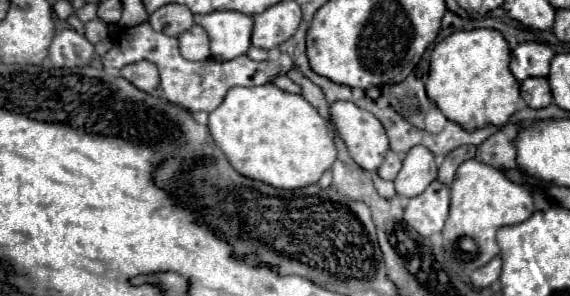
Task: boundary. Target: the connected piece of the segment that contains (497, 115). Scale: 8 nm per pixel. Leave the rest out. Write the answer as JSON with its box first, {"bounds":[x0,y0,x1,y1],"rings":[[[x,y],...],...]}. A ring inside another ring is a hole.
{"bounds":[426,31,525,125],"rings":[[[456,31],[432,49],[426,93],[446,119],[456,119],[456,123],[502,125],[525,106],[520,95],[520,83],[508,69],[508,63],[510,47],[500,31]]]}

